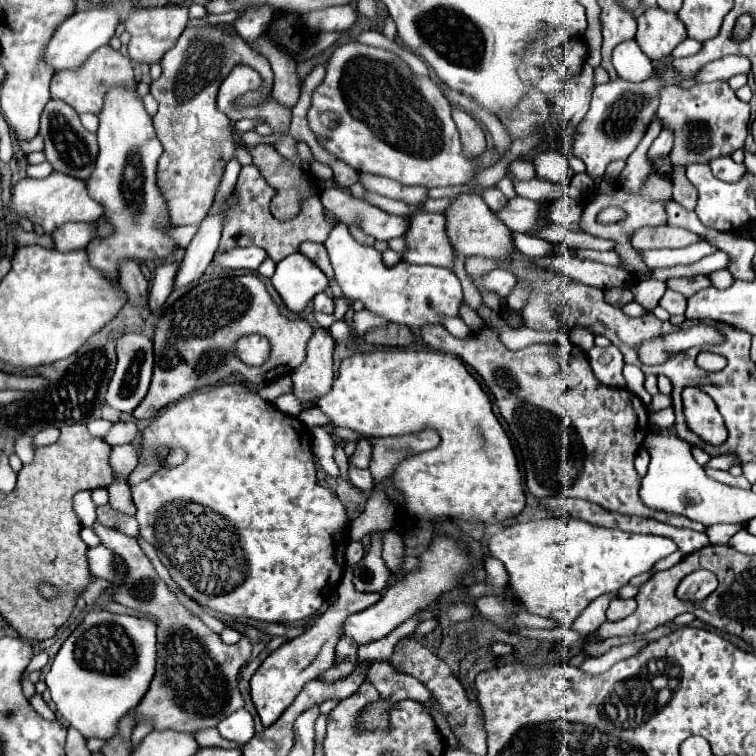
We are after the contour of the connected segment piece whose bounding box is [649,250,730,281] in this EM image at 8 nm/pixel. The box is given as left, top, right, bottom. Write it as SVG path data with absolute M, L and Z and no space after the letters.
M717 251L690 265L677 265L668 268L652 268L650 278L666 281L669 277L695 277L707 274L717 269L727 268L729 256L723 251Z

